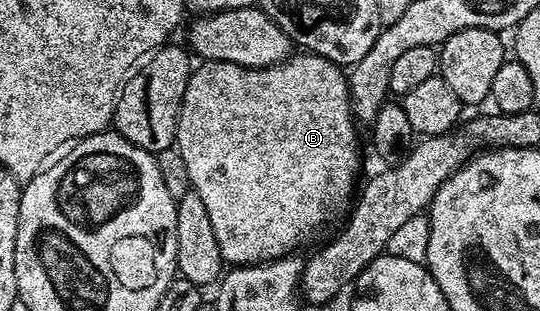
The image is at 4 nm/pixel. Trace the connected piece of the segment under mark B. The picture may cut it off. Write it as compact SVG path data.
M296 52L273 66L250 68L229 62L204 62L193 69L182 96L180 115L176 125L176 149L182 152L182 161L186 163L186 172L190 172L192 190L202 196L202 205L210 216L214 228L214 237L218 240L221 259L233 267L252 266L256 262L269 262L275 258L284 258L296 254L299 246L304 246L335 214L349 209L357 189L356 177L360 174L360 146L356 143L358 123L352 112L352 97L348 91L348 79L345 71L330 60L311 52Z

